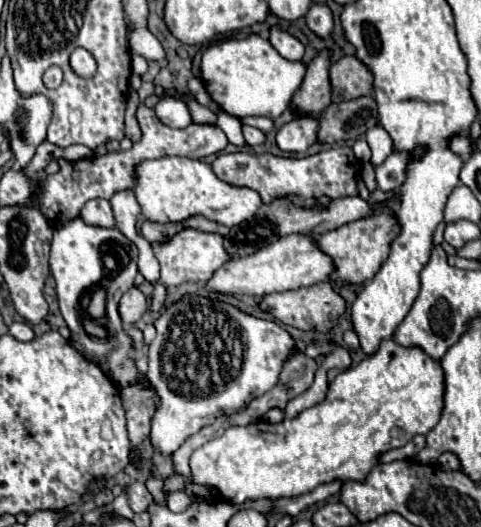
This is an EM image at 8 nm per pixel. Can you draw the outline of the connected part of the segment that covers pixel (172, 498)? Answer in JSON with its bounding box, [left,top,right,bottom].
[167,492,187,511]

